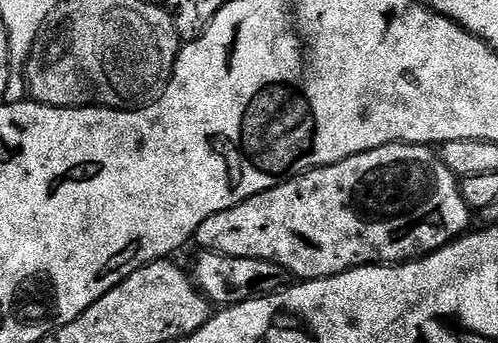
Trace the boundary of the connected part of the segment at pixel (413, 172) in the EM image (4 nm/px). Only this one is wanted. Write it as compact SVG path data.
M388 143L379 149L371 149L367 153L347 157L335 165L317 167L314 171L305 171L301 175L295 175L292 179L286 179L284 183L280 183L275 189L252 195L250 199L231 209L223 209L223 213L215 213L215 217L207 217L207 221L203 221L203 225L199 225L195 243L198 243L198 248L201 251L214 251L227 257L255 257L256 259L275 261L279 265L283 265L283 269L287 269L290 276L301 281L308 281L310 279L326 279L356 267L396 265L421 259L424 255L443 249L448 243L454 243L455 240L466 234L470 230L469 218L471 218L471 212L461 196L458 176L453 175L451 169L447 169L440 154L432 146L419 143Z

